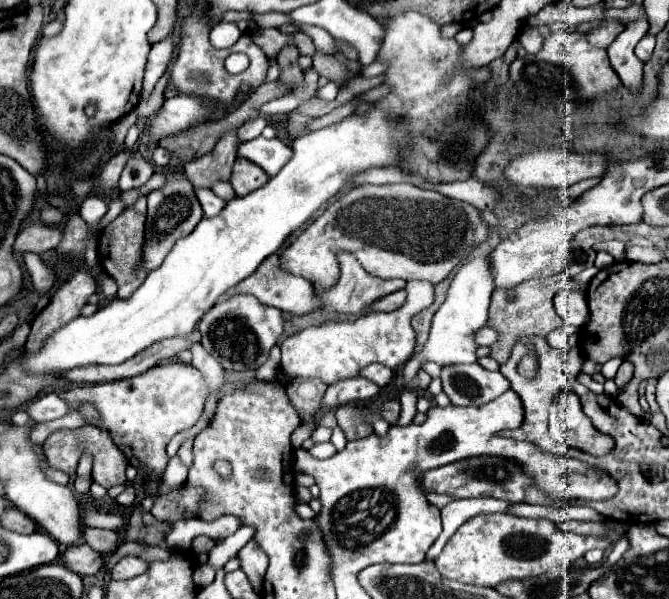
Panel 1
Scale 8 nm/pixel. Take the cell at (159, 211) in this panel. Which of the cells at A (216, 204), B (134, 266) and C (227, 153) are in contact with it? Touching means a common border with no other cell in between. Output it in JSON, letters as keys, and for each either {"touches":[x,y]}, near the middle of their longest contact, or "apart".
{"A":{"touches":[198,201]},"B":{"touches":[144,235]},"C":{"touches":[187,178]}}

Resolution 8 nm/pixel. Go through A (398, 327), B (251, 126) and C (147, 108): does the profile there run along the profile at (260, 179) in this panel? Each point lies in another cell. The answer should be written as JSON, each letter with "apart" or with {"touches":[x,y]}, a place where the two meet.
{"A":"apart","B":"apart","C":"apart"}

